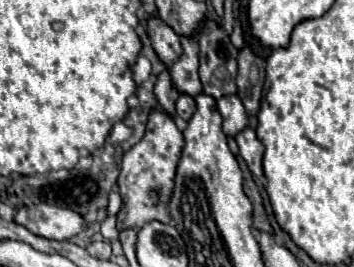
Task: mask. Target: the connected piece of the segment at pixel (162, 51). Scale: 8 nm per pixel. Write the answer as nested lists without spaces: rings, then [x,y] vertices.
[[[159,18],[149,20],[149,36],[151,36],[151,44],[163,64],[169,66],[183,54],[179,36],[167,24],[163,24]]]

